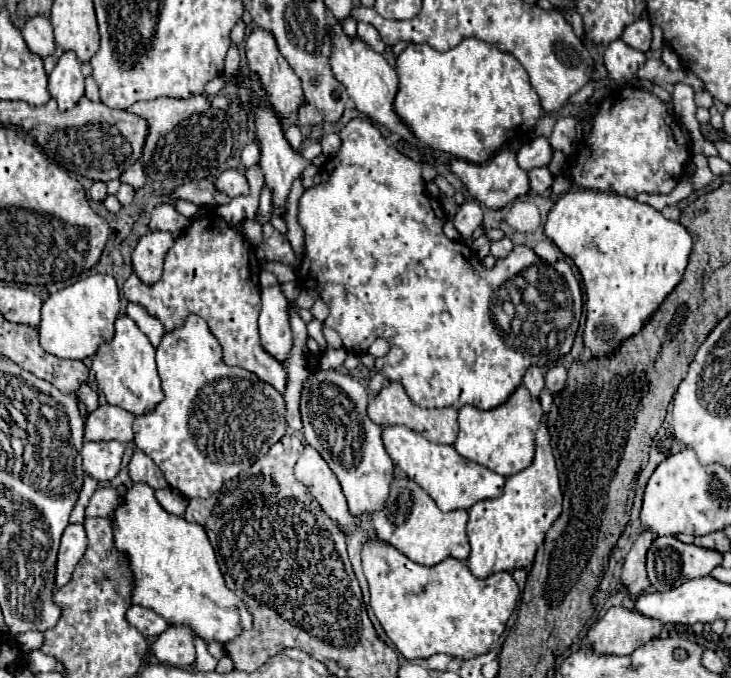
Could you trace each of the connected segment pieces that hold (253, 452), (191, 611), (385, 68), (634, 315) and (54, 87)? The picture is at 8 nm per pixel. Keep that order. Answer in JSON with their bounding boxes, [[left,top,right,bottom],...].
[[134,316,286,500],[114,484,254,646],[330,24,412,140],[544,190,692,356],[48,52,84,112]]

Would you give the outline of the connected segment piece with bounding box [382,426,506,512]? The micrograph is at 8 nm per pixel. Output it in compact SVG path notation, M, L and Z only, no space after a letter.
M406 426L384 428L382 440L384 440L384 446L386 446L390 458L396 462L396 466L408 478L412 478L422 490L426 490L428 496L436 502L436 506L442 512L468 510L476 502L498 498L504 492L506 478L502 478L500 474L496 474L476 462L464 462L464 458L454 450L454 446L434 444L434 442L426 440L420 432L414 432Z

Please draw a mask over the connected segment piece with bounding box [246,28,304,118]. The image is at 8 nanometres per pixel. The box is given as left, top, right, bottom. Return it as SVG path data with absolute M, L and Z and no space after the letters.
M254 28L252 34L246 38L246 58L248 58L250 72L254 76L258 76L258 80L262 80L262 86L266 88L266 100L274 108L274 112L280 118L290 116L292 112L296 112L300 108L302 100L304 100L300 78L294 74L294 70L288 66L288 62L278 52L274 36L270 32L262 30L262 28Z

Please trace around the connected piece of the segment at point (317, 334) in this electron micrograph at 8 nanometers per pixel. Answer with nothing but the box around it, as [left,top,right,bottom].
[307,319,327,350]

